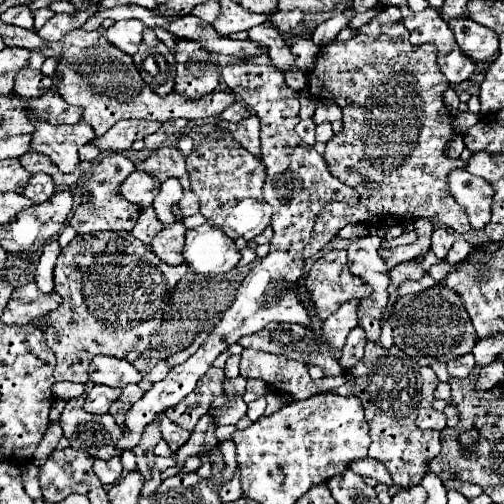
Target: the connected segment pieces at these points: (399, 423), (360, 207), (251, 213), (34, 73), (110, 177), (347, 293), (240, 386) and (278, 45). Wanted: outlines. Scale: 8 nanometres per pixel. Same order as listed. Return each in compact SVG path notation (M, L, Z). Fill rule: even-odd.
M368 342L362 360L346 372L348 382L334 392L340 396L356 396L364 406L364 418L370 424L372 444L368 456L380 460L390 472L394 484L412 488L420 484L426 474L428 462L440 454L440 432L438 430L420 430L414 420L420 406L420 386L422 378L418 364L412 360L402 360L392 356L392 350Z
M386 6L382 12L378 12L370 22L366 22L358 34L348 40L348 42L330 42L326 46L320 48L318 52L318 60L316 60L316 68L312 72L308 72L308 88L310 92L330 92L330 98L342 108L342 132L340 134L334 134L332 140L326 142L326 152L324 152L324 160L332 172L332 176L338 176L338 180L346 186L352 186L360 192L360 202L356 206L350 206L344 202L332 202L329 205L322 208L318 218L316 218L316 228L312 232L312 240L310 244L304 248L302 256L304 258L310 258L314 256L318 250L322 250L336 234L340 228L344 228L346 224L358 224L358 222L368 222L368 224L378 224L378 222L384 222L388 220L386 216L394 216L390 220L396 220L396 222L414 222L416 218L428 218L434 226L446 226L450 230L454 230L456 234L466 234L472 230L470 222L468 222L468 216L466 216L466 210L454 200L454 196L450 194L448 190L448 174L456 168L466 168L466 162L456 162L456 160L448 160L444 156L444 142L450 140L450 136L454 134L452 130L452 120L450 120L450 112L446 110L444 102L442 102L442 94L448 90L448 80L444 78L444 74L438 70L438 64L436 64L436 58L434 58L434 46L420 46L418 50L414 50L408 42L408 34L406 34L406 28L402 26L402 18L400 18L400 10L396 6Z
M216 128L208 132L186 158L190 188L200 198L200 212L208 224L220 226L232 240L252 240L270 226L272 206L264 200L262 186L266 180L266 166L260 158L234 142L232 134Z
M24 68L16 76L16 86L14 92L24 96L24 98L36 98L40 96L48 86L52 84L52 76L44 76L40 70Z
M108 154L98 166L96 166L96 172L88 178L88 182L84 184L84 190L90 192L92 200L90 202L84 202L80 204L76 210L74 210L74 216L70 220L70 226L78 232L78 234L94 234L94 232L102 232L102 230L114 230L114 232L120 232L120 230L126 230L130 232L140 216L140 208L136 204L130 204L126 202L118 188L120 184L134 172L134 162L130 162L124 154Z
M330 250L326 258L316 260L304 284L320 320L326 320L350 298L366 298L372 294L372 288L348 270L346 250Z
M239 375L238 378L234 379L226 378L223 389L226 390L230 396L232 396L234 392L238 392L238 394L242 396L242 394L244 394L244 386L246 386L246 380Z
M254 26L248 30L248 36L250 40L254 42L262 42L266 48L268 48L268 56L272 60L272 64L282 70L282 72L288 72L288 70L294 70L296 68L296 62L294 62L294 54L290 50L290 46L286 44L286 40L280 36L278 30L272 30L272 26Z

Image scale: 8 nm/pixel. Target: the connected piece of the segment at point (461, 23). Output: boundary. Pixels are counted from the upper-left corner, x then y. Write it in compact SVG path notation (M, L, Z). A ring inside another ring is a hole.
M452 18L448 22L456 36L458 46L474 62L488 62L492 54L498 50L498 36L490 28L480 26L474 20L466 18Z

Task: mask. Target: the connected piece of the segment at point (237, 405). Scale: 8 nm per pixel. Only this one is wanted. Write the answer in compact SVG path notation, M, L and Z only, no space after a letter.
M226 394L218 396L212 400L210 404L210 410L208 414L212 416L214 424L220 426L220 424L232 424L232 422L238 422L244 414L246 414L246 402L240 398L240 396L234 396L234 398L228 398Z

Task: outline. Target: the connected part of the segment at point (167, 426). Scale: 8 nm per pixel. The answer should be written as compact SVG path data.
M160 416L160 426L162 426L162 436L168 442L170 450L178 450L182 444L186 444L186 440L190 438L190 432L182 430L180 426L176 426L174 422L170 422L166 416Z

